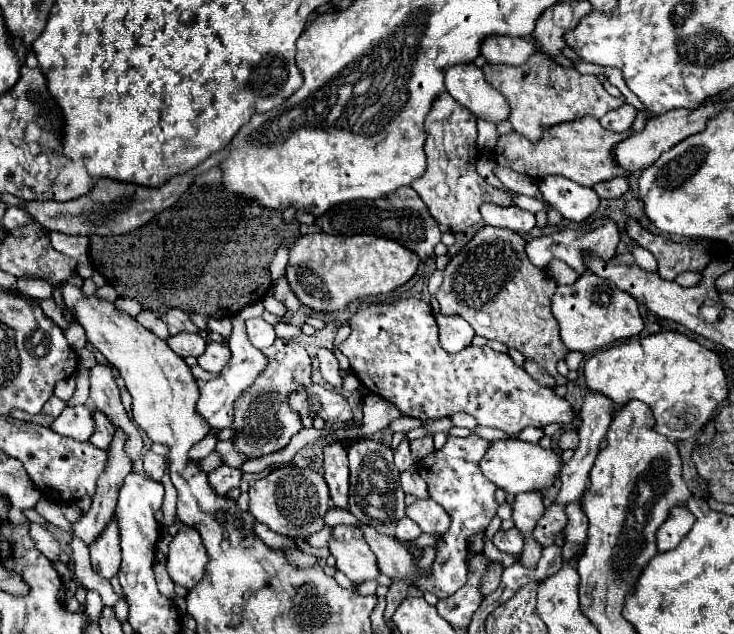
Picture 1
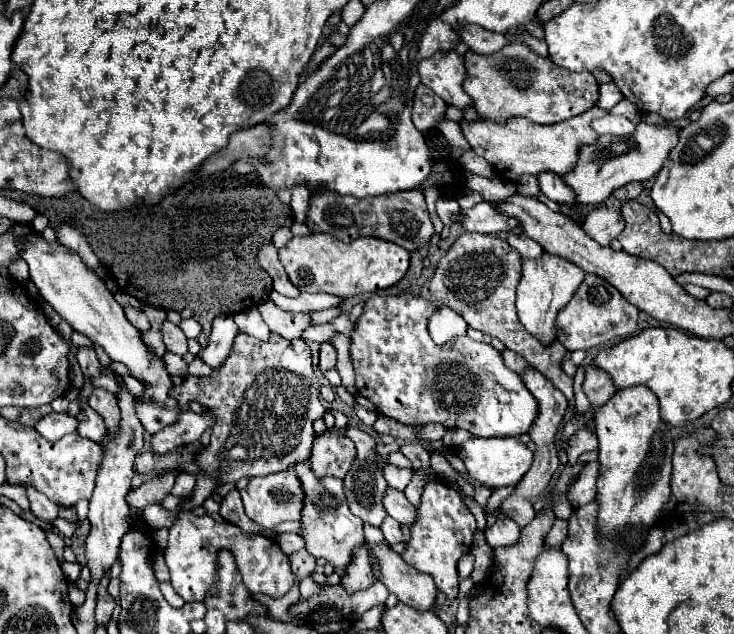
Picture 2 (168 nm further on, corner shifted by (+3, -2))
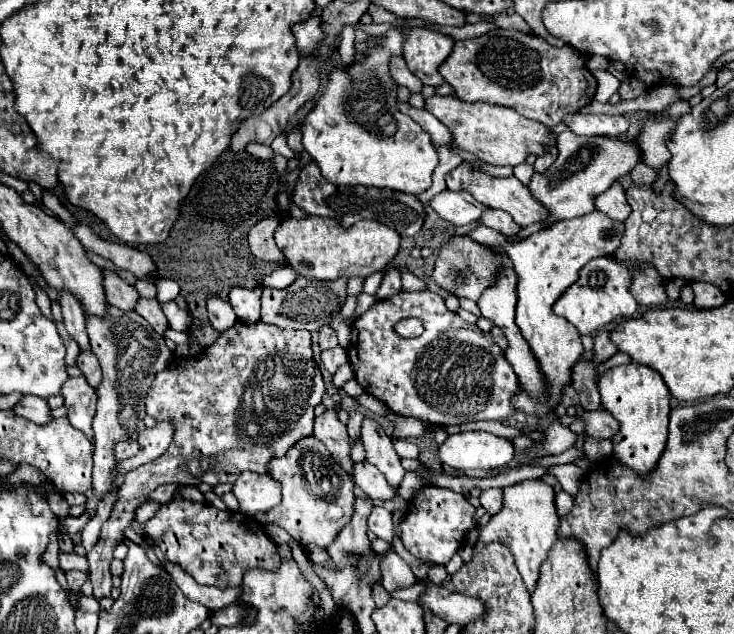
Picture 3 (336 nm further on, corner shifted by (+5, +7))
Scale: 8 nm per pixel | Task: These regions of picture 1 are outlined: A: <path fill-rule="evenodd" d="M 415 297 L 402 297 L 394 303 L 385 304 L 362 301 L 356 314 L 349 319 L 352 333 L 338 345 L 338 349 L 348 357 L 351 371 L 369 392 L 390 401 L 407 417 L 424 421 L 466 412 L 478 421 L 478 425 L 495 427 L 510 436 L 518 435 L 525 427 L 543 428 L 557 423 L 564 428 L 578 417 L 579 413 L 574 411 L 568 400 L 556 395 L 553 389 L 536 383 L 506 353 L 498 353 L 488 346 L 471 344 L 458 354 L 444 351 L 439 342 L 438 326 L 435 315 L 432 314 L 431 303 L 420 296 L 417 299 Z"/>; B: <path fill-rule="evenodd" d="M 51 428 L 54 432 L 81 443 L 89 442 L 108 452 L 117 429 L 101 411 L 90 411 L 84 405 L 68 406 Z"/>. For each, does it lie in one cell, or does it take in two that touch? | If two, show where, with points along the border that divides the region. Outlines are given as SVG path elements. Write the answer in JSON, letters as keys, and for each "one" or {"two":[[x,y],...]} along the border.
{"A":"one","B":{"two":[[93,413],[94,429],[89,441]]}}

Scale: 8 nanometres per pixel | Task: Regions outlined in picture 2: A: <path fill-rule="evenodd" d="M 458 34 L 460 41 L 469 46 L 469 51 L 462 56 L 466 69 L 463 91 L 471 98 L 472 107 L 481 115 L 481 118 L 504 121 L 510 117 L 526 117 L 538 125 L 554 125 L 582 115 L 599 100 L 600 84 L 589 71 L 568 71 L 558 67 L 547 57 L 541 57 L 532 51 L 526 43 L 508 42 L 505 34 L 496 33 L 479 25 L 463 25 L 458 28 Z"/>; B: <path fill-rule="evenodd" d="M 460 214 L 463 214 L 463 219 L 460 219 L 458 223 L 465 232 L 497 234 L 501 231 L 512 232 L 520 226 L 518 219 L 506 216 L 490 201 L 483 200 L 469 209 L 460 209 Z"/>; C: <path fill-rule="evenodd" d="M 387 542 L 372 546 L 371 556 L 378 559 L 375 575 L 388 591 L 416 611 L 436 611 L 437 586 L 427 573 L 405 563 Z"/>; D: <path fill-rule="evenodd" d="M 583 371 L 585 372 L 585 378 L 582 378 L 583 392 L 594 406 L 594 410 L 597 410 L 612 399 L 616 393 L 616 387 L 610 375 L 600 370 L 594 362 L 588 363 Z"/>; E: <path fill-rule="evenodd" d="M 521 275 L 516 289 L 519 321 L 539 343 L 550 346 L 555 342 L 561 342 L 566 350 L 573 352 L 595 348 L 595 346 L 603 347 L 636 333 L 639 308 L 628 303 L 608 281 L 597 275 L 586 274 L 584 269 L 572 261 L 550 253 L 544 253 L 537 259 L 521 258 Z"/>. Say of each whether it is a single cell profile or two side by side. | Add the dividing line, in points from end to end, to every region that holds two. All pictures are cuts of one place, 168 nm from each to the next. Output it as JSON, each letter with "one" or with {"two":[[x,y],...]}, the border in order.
{"A":{"two":[[507,41],[500,49],[493,53],[480,54],[474,50],[469,50]]},"B":"one","C":"one","D":"one","E":{"two":[[586,274],[572,297],[557,312],[555,325],[559,331],[558,341]]}}

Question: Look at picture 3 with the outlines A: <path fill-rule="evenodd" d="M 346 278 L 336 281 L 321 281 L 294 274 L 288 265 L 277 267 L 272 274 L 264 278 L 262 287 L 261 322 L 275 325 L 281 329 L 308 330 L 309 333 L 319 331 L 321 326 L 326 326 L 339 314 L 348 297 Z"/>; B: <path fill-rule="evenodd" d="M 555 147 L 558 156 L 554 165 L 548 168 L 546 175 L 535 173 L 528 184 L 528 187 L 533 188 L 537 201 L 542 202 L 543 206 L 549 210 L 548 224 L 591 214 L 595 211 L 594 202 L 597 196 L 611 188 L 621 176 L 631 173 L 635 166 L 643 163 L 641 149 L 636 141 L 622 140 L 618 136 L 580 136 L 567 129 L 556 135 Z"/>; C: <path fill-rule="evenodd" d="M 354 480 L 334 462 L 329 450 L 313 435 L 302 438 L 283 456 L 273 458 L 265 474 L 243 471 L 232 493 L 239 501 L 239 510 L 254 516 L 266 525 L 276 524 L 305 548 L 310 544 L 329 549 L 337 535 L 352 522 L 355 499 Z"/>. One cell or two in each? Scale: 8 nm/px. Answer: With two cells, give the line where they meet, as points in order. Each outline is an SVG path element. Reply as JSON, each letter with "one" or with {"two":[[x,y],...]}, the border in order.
{"A":{"two":[[296,277],[286,287],[264,287]]},"B":"one","C":{"two":[[268,473],[281,485],[280,502],[265,512],[256,512],[253,515]]}}

